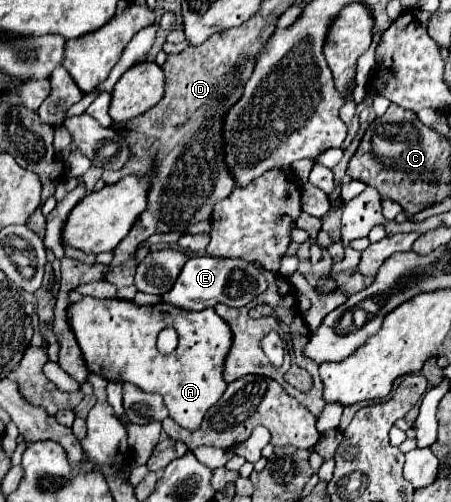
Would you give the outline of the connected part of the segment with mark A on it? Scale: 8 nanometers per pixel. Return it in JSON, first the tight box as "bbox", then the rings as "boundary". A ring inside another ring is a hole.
{"bbox":[66,295,232,429],"boundary":[[[84,295],[80,301],[70,303],[66,307],[66,317],[76,335],[90,373],[96,373],[106,381],[132,383],[146,393],[162,395],[170,417],[184,429],[198,429],[206,411],[222,397],[228,387],[228,383],[224,381],[224,363],[232,347],[232,331],[230,325],[214,309],[186,311],[168,303],[136,305],[134,301],[126,299],[98,299]],[[162,327],[174,327],[178,333],[178,347],[168,355],[162,355],[156,349],[156,337]]]}

